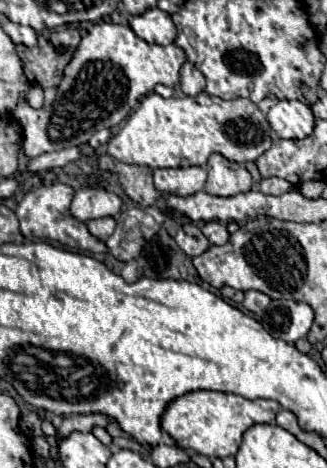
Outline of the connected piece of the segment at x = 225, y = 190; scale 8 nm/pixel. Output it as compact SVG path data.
M213 153L207 161L209 177L205 183L205 191L209 195L233 197L237 193L247 193L253 187L251 173L241 163L233 163L225 159L221 153Z

